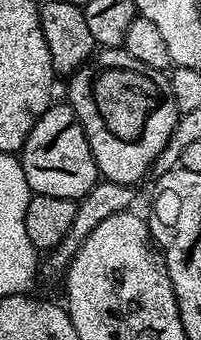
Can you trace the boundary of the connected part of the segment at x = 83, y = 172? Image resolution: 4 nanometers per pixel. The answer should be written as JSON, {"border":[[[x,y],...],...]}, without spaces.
{"border":[[[52,105],[38,118],[32,133],[28,133],[20,160],[31,192],[36,195],[68,197],[77,201],[88,194],[100,179],[88,137],[69,105]]]}

